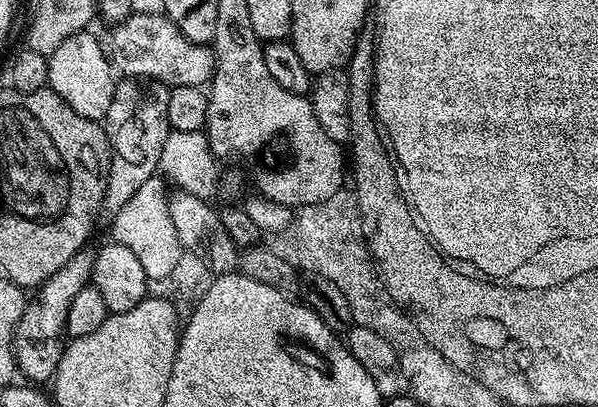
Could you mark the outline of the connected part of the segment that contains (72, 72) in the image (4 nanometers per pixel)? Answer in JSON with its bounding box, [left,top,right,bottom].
[48,31,115,122]

